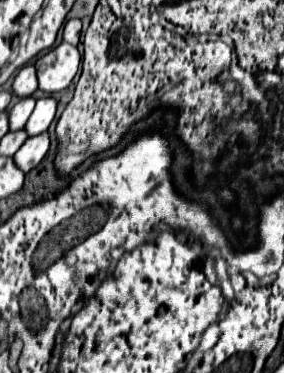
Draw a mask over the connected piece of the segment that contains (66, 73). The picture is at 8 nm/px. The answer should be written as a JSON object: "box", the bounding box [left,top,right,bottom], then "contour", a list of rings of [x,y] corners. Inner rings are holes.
{"box":[36,44,80,94],"contour":[[[58,44],[54,50],[46,52],[36,60],[36,72],[40,90],[46,94],[62,92],[74,80],[80,66],[80,52],[72,44]]]}

